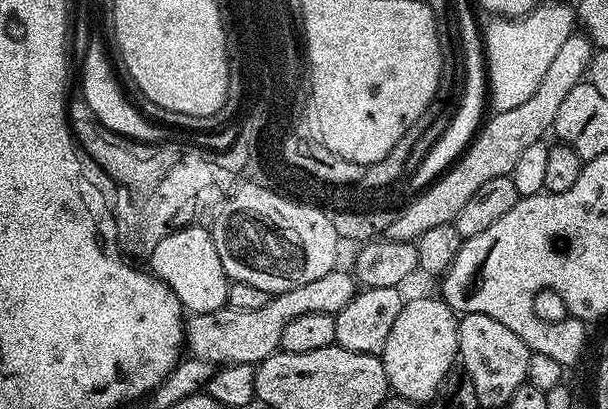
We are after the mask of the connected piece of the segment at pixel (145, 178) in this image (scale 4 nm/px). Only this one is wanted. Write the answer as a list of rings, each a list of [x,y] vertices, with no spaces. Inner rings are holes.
[[[84,98],[70,99],[67,104],[69,114],[69,126],[73,130],[73,139],[79,145],[80,151],[89,155],[102,170],[106,172],[113,180],[120,181],[133,190],[142,190],[144,186],[157,181],[157,176],[177,160],[178,152],[173,152],[172,148],[164,148],[160,144],[144,144],[141,140],[132,140],[126,136],[115,134],[115,130],[107,130],[99,118],[87,106]]]

